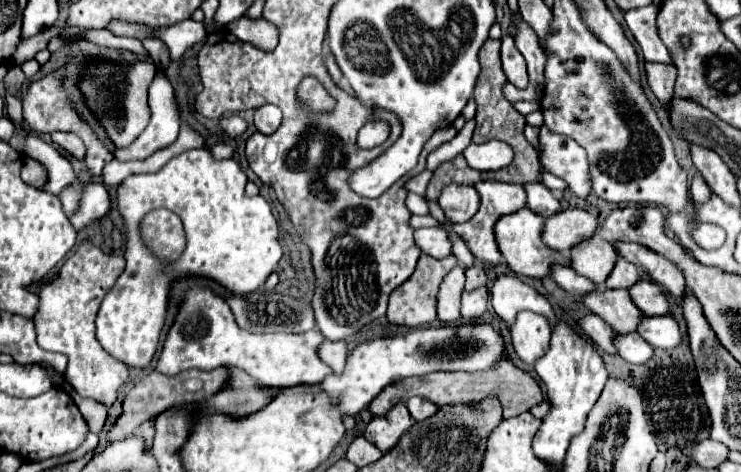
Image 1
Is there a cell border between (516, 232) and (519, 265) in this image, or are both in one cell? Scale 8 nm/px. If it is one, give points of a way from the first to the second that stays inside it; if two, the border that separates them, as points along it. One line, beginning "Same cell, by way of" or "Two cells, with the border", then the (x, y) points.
Same cell, by way of (522, 249)

